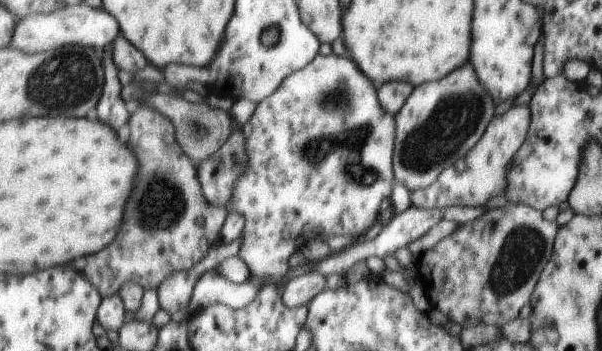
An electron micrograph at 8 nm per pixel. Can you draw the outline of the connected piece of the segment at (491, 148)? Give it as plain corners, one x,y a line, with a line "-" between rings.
529,105
512,106
507,112
497,115
485,130
484,136
463,158
459,158
453,166
446,168
432,185
410,191
412,206
415,208
481,206
487,202
487,198
505,194
507,166
527,140
527,130
531,130
529,126
532,126
532,122
529,122

